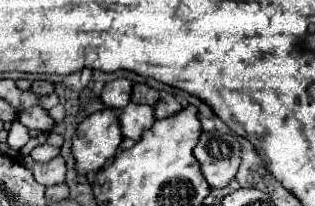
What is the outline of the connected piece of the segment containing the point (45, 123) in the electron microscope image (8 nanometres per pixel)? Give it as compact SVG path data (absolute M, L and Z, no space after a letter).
M34 106L34 108L26 108L18 114L18 120L22 124L26 124L28 128L36 128L36 130L44 130L44 132L50 132L52 126L54 126L54 120L48 116L48 112L40 106Z

